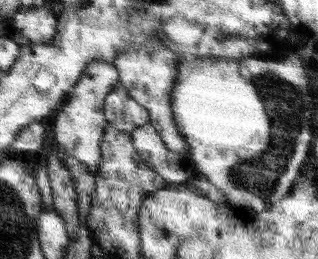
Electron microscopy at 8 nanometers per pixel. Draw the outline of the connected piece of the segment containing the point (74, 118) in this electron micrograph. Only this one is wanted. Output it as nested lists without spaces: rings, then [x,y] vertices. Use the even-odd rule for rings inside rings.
[[[96,59],[93,64],[87,66],[86,73],[82,74],[70,97],[60,106],[54,122],[59,150],[83,162],[94,176],[101,161],[100,141],[107,125],[104,103],[118,84],[120,82],[117,68],[112,63]]]

